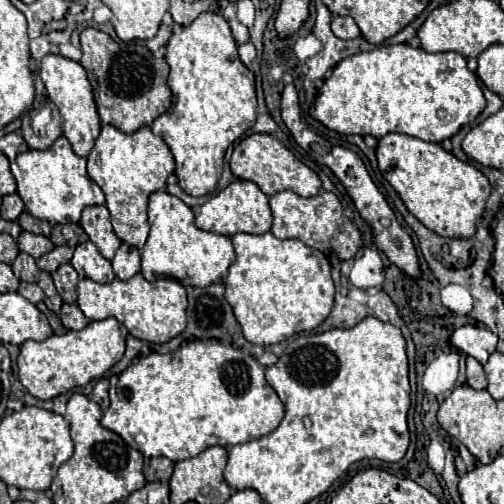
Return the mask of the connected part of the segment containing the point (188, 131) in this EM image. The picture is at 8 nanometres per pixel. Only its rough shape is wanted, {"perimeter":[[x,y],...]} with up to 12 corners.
{"perimeter":[[227,20],[167,42],[173,106],[151,130],[179,186],[215,190],[255,124],[255,78]]}

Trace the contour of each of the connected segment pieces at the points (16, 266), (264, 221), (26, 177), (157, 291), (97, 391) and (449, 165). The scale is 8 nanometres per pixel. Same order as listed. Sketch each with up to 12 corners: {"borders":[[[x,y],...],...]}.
{"borders":[[[25,252],[11,264],[15,276],[37,282],[41,270],[33,256]],[[233,180],[201,206],[201,230],[265,234],[269,198],[255,182]],[[65,136],[27,150],[11,172],[27,212],[79,222],[105,204]],[[83,278],[77,306],[131,336],[169,342],[185,330],[179,280]],[[107,378],[93,386],[93,398],[103,410],[110,404]],[[399,132],[385,180],[429,230],[471,238],[491,194],[473,164]]]}

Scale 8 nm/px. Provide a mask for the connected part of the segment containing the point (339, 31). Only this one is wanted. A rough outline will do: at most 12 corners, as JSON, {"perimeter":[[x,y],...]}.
{"perimeter":[[333,16],[331,30],[341,40],[361,36],[351,16]]}

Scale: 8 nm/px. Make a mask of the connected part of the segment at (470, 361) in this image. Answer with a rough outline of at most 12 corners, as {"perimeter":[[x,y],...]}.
{"perimeter":[[467,356],[467,384],[487,388],[483,366]]}

